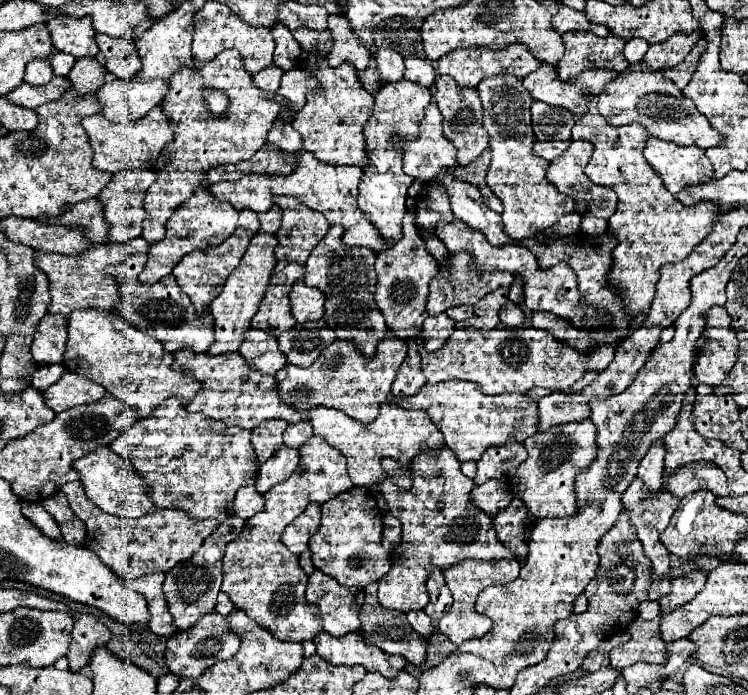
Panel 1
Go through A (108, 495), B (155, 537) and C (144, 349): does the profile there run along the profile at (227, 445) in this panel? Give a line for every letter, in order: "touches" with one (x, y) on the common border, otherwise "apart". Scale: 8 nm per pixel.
A: touches (137, 473)
B: touches (186, 514)
C: touches (161, 405)

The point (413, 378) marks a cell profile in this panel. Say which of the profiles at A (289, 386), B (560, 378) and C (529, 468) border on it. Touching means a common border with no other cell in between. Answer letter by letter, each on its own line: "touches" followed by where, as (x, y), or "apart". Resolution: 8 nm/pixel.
A: touches (399, 366)
B: touches (420, 362)
C: apart

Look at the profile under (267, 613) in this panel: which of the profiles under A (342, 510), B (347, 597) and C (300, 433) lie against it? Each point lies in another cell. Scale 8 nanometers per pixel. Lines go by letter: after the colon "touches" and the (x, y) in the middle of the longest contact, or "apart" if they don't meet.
A: touches (337, 494)
B: touches (311, 603)
C: touches (305, 442)

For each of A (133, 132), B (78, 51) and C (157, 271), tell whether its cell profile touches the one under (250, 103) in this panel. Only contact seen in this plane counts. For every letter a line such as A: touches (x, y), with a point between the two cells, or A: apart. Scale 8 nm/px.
A: touches (173, 133)
B: apart
C: touches (173, 212)

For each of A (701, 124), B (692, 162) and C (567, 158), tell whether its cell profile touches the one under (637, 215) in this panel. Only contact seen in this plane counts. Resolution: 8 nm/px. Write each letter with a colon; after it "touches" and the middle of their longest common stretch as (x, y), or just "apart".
A: touches (621, 124)
B: touches (656, 170)
C: touches (595, 182)

